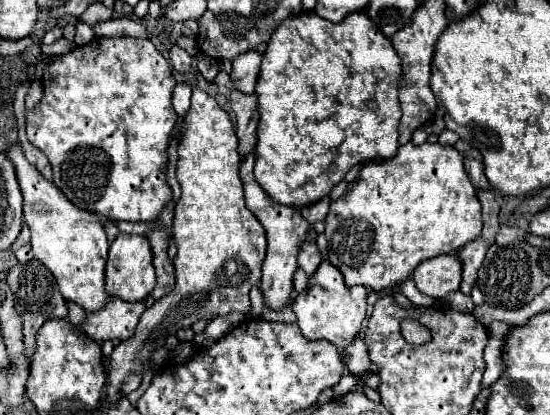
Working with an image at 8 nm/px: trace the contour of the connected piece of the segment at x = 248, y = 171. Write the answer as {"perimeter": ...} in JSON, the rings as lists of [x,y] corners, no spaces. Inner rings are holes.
{"perimeter":[[[255,152],[247,154],[241,160],[241,182],[243,182],[243,190],[245,190],[245,202],[247,208],[257,216],[257,220],[263,224],[263,228],[267,230],[267,258],[263,262],[263,276],[261,276],[261,294],[265,300],[265,306],[271,310],[283,310],[287,306],[291,306],[293,302],[293,274],[299,268],[297,266],[297,254],[299,254],[299,246],[303,246],[303,242],[309,238],[311,232],[311,224],[301,216],[301,212],[297,208],[285,206],[275,202],[273,198],[269,198],[269,194],[255,182],[253,178],[253,166],[255,166]]]}

